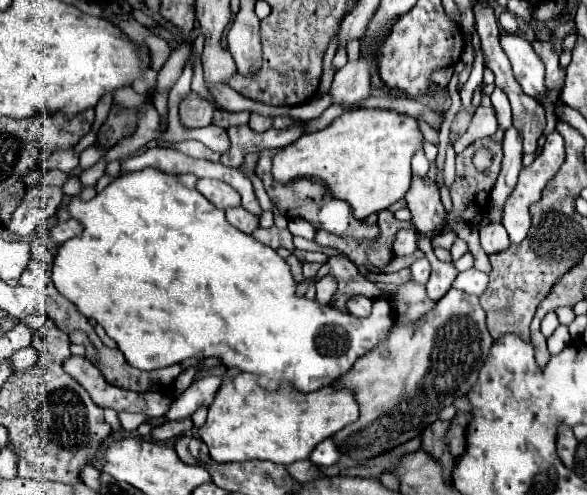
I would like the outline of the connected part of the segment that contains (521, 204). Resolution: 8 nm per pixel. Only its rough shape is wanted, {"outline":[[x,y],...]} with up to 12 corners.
{"outline":[[546,136],[542,154],[520,170],[504,204],[502,226],[512,242],[530,228],[530,204],[564,162],[564,138]]}

